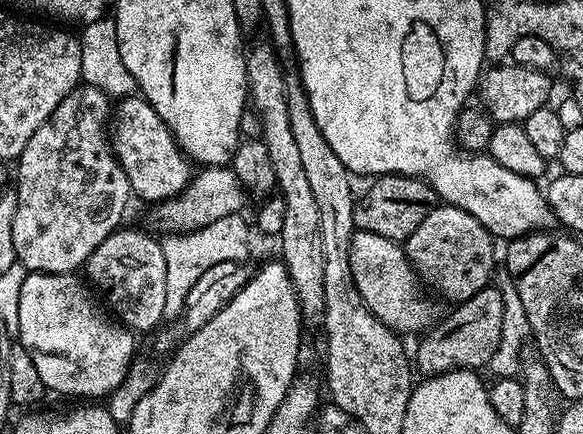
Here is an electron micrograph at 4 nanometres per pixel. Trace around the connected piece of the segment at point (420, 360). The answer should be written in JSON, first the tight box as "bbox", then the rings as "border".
{"bbox":[414,286,504,376],"border":[[[486,286],[478,293],[474,293],[469,299],[459,300],[453,307],[456,308],[454,308],[445,319],[443,316],[443,318],[421,338],[425,339],[417,345],[416,351],[414,347],[414,367],[421,376],[441,375],[453,369],[487,368],[490,357],[494,355],[494,349],[498,347],[498,341],[502,337],[502,309],[504,308],[499,286]]]}

